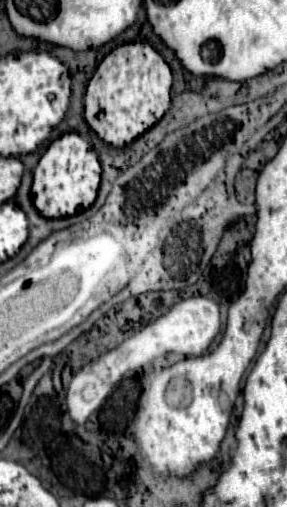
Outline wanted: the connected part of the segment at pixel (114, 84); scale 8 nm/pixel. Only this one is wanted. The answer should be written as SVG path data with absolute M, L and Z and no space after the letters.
M130 42L112 50L96 68L86 88L84 118L110 146L122 148L150 130L169 109L172 70L146 42Z

